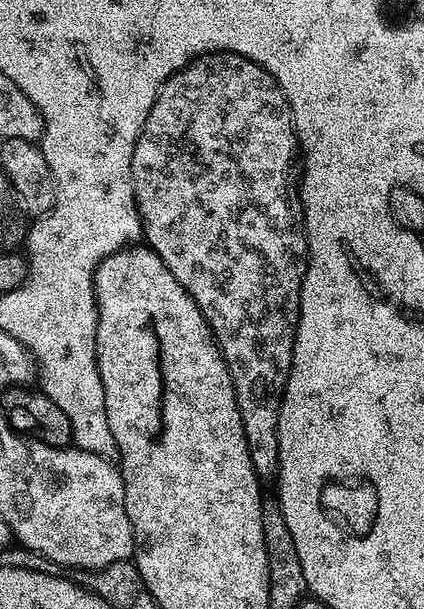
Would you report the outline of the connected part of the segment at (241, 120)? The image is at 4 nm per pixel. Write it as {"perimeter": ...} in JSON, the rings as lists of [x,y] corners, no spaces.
{"perimeter":[[[202,54],[188,63],[183,70],[170,75],[160,88],[150,116],[138,136],[138,144],[132,153],[132,187],[136,197],[136,207],[142,223],[142,238],[151,250],[170,268],[174,280],[186,288],[186,292],[196,301],[202,316],[207,320],[220,354],[228,365],[234,384],[238,408],[242,416],[242,428],[246,432],[246,444],[250,448],[250,464],[261,483],[275,483],[280,472],[280,445],[278,444],[278,416],[284,386],[288,383],[288,373],[292,363],[292,349],[296,325],[300,319],[300,289],[304,273],[308,267],[308,237],[304,231],[304,210],[300,206],[300,195],[294,185],[292,161],[297,161],[296,129],[292,126],[292,113],[286,96],[280,86],[258,64],[237,54]]]}

